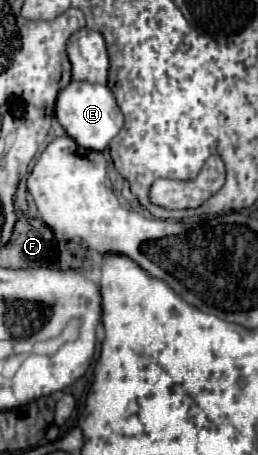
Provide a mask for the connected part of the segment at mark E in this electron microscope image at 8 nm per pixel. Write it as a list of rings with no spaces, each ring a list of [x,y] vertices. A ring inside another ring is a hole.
[[[72,81],[66,89],[60,91],[56,99],[56,119],[78,145],[94,151],[104,151],[124,125],[122,111],[118,109],[110,89],[88,81]]]

